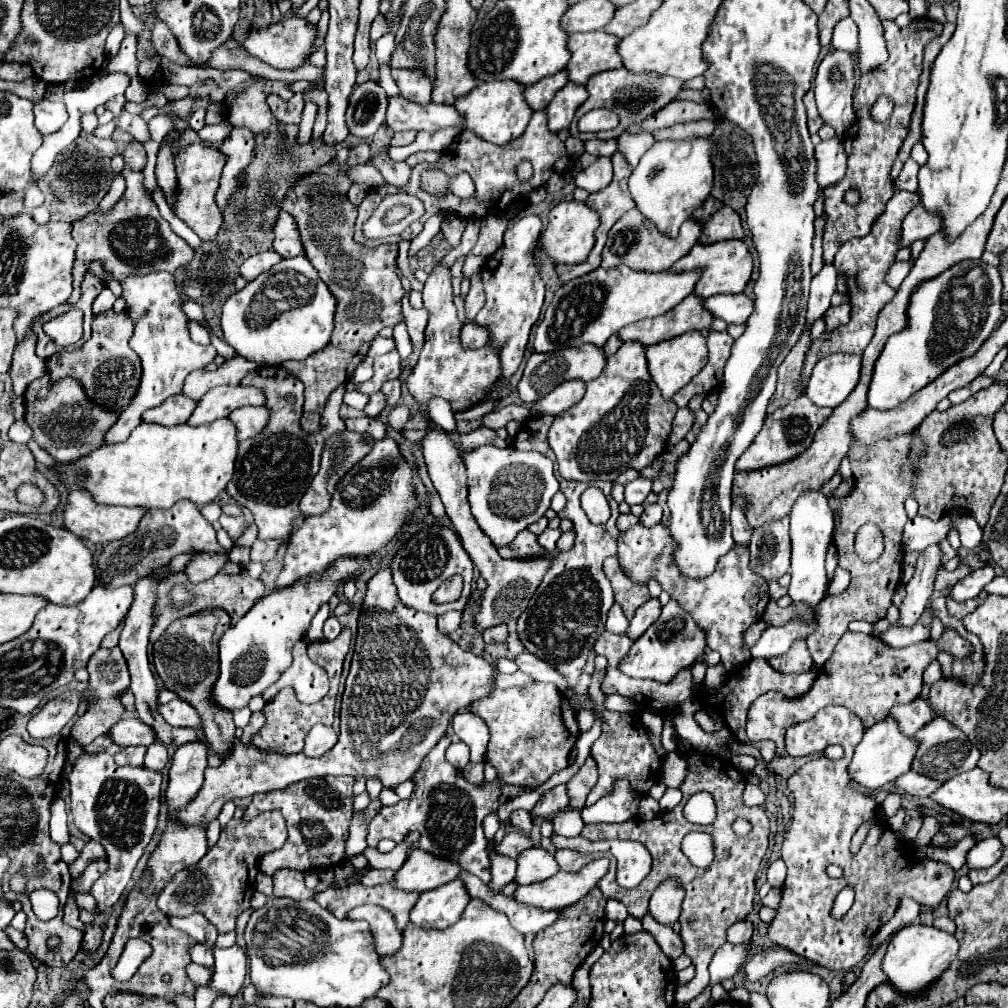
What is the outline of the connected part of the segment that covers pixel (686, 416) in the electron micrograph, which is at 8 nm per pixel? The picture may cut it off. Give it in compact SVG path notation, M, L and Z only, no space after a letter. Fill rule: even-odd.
M679 408L677 414L675 414L675 420L673 420L673 430L671 430L671 436L669 436L669 444L677 444L679 440L683 440L685 434L693 428L693 422L695 422L693 410Z

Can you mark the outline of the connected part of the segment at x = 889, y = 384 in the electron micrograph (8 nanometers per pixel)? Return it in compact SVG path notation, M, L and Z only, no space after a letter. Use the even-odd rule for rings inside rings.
M963 260L963 262L955 264L953 268L945 270L941 276L927 280L911 296L909 326L903 332L889 336L879 360L875 362L873 380L871 380L871 388L869 388L869 406L877 408L877 410L890 410L899 406L899 404L903 404L915 390L929 384L933 378L937 378L941 372L945 372L951 364L955 364L957 360L977 352L977 348L997 328L999 320L1001 320L1001 276L997 267L989 266L983 260ZM969 298L975 298L975 300L971 300L971 302L975 302L971 306L973 322L969 322L967 314L965 314L965 302ZM947 318L953 320L953 324L947 326L945 324Z

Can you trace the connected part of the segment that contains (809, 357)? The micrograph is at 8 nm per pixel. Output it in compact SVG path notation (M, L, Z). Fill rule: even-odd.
M895 190L893 198L889 200L885 212L877 218L873 224L871 232L865 238L851 238L847 240L835 254L835 268L845 276L847 280L847 296L851 302L851 322L837 328L837 332L829 336L817 338L809 352L807 352L803 366L803 382L807 384L815 364L824 356L835 354L835 352L845 352L845 354L861 354L865 346L871 342L873 330L875 330L875 320L879 310L895 296L895 290L887 284L885 276L887 270L895 264L895 256L901 248L901 222L905 214L919 202L919 196L915 192L903 192Z

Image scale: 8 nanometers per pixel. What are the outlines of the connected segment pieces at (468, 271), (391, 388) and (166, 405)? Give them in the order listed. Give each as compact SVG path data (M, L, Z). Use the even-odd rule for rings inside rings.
M469 254L467 260L465 260L465 266L463 266L463 276L465 278L471 278L473 272L481 270L485 264L485 258L483 256L475 256L475 254Z
M391 380L391 382L385 382L383 392L387 392L387 406L393 408L401 396L401 380Z
M179 392L177 396L165 400L161 406L145 412L143 420L157 422L163 426L177 426L177 424L185 424L195 408L197 408L197 400L189 400L183 392Z

